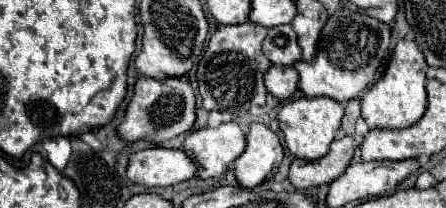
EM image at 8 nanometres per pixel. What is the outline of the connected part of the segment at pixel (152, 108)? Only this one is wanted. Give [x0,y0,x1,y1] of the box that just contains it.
[118,78,196,144]

